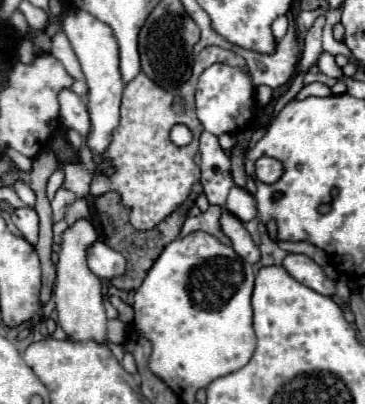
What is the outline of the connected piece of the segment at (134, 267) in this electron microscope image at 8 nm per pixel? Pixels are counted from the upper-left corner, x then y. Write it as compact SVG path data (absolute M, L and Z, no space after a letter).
M197 182L197 184L193 186L191 196L183 202L183 206L181 206L179 210L175 210L171 216L167 216L157 228L147 230L147 232L137 230L137 228L131 226L131 222L129 222L129 212L127 212L127 208L123 206L121 196L119 196L117 192L109 192L109 204L105 204L105 196L101 196L101 198L95 200L95 208L101 208L101 220L105 220L105 214L113 216L113 228L109 228L109 224L105 224L105 228L101 228L103 240L105 240L113 250L121 252L121 254L127 258L127 272L125 272L123 276L111 280L111 284L113 284L115 288L125 290L125 292L131 292L131 290L135 290L135 288L141 286L141 280L145 278L145 272L149 272L149 268L153 266L153 260L157 260L157 256L161 254L161 248L165 248L165 244L169 244L171 240L175 240L175 238L179 236L181 226L183 226L183 222L185 222L185 218L187 218L187 210L193 206L193 202L195 202L195 198L197 198L199 194L201 194L201 184Z

